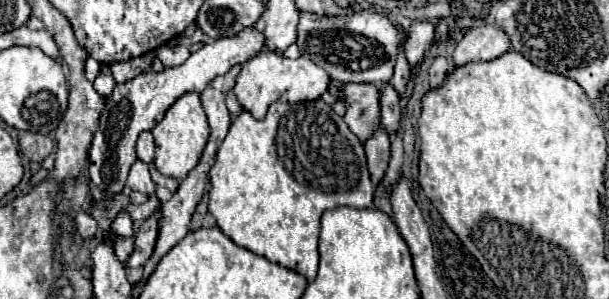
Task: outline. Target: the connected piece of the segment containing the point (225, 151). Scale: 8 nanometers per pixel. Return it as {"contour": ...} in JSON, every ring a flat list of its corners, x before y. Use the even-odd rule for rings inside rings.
{"contour":[[322,99,316,101,302,101,302,103,282,103,276,101,270,105,268,113,264,119,254,119,248,111,242,111,230,125,230,131,226,135,226,139,222,141,222,145,218,147,216,153,216,163,210,167,208,171,210,182,208,211,214,215,218,227,240,247,266,257,272,263,278,263,282,267,294,269,298,273,302,273,308,281,312,281,316,277,318,271,318,235,320,235,320,215,326,209,334,209,334,207,356,207,356,209,364,209,364,207,372,207,372,197,374,197,374,185,370,181,370,173,368,173,368,165,366,165,366,155,364,155,364,145,362,141,348,129,348,125,344,123,344,119,340,115,336,115,332,111,330,105,326,105]]}

